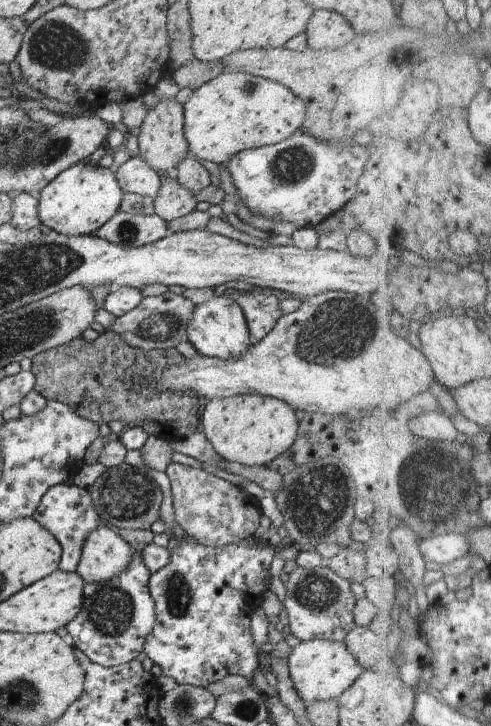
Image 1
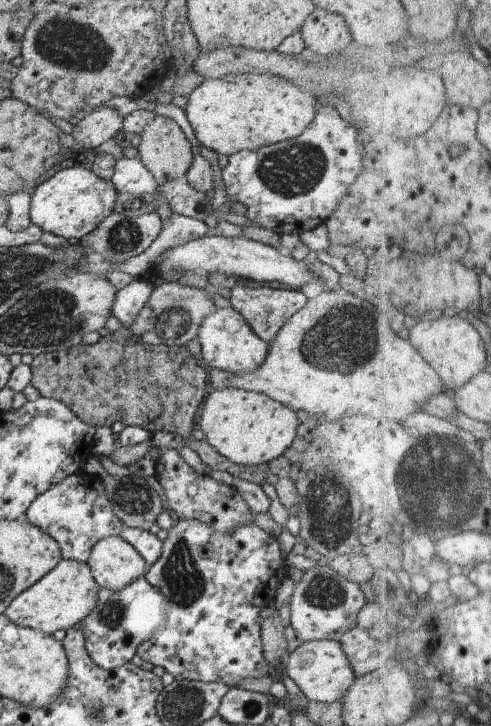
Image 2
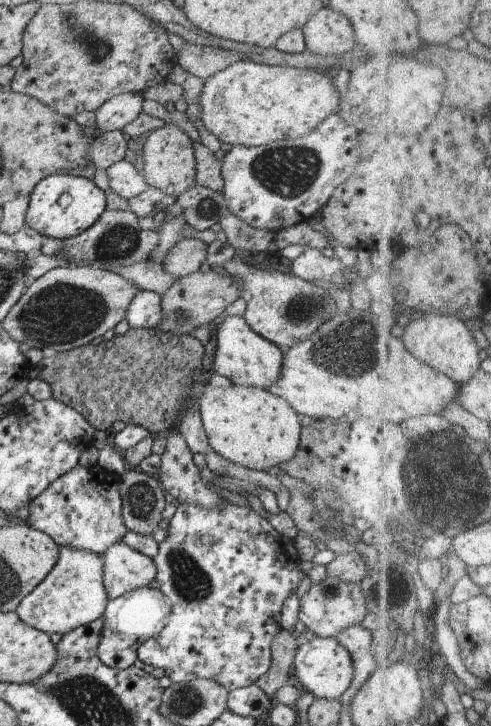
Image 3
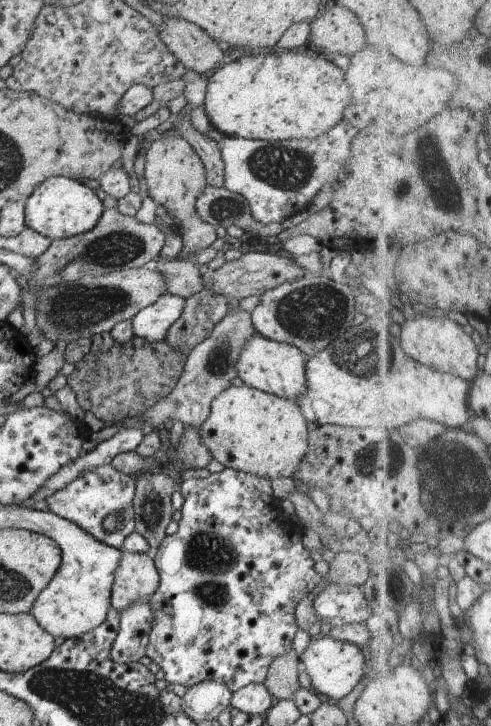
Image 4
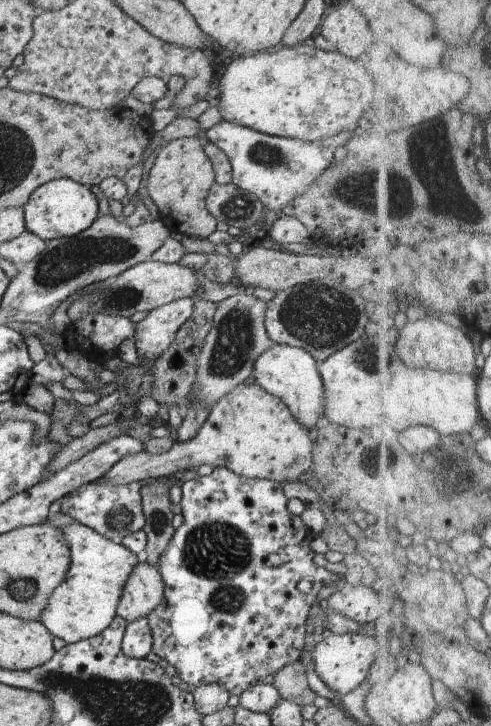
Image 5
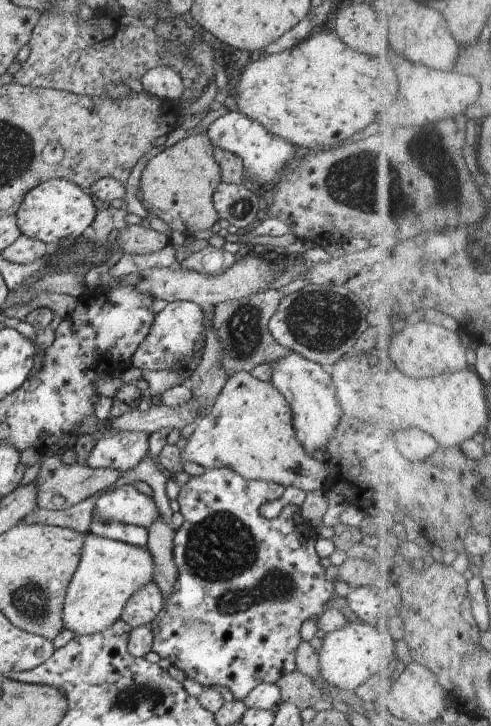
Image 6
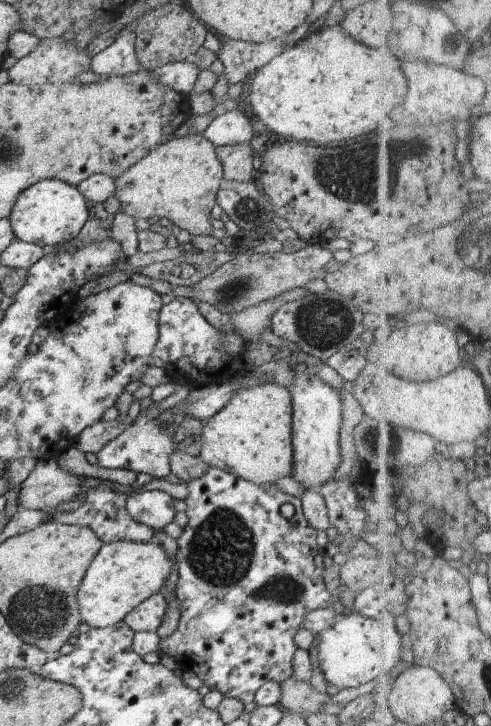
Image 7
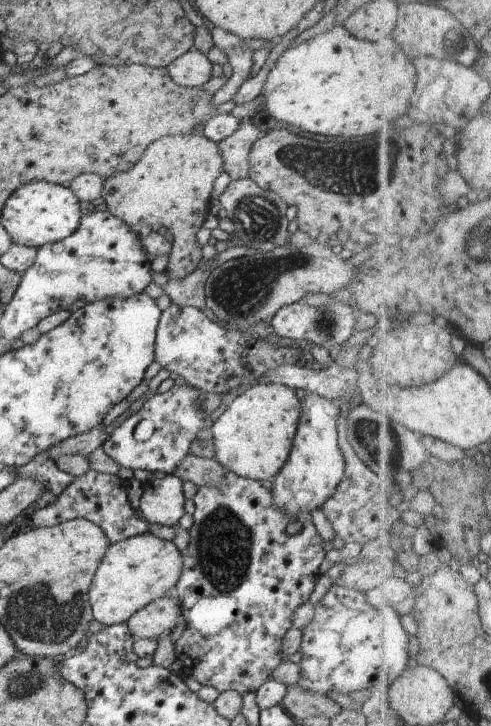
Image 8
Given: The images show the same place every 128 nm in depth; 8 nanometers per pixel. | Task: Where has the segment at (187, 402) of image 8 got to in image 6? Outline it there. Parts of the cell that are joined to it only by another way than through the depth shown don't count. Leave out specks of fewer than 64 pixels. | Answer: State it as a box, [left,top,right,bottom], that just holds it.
[86,432,148,472]

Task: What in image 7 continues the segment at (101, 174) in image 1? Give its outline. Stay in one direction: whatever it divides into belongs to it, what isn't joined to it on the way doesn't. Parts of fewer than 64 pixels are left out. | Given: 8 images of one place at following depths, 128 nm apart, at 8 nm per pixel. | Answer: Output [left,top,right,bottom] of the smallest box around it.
[9,179,90,248]

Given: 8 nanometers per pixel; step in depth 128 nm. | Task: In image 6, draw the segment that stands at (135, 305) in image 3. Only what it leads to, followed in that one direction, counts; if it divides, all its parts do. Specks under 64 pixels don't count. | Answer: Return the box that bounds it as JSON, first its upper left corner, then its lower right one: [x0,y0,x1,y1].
[129,300,205,370]

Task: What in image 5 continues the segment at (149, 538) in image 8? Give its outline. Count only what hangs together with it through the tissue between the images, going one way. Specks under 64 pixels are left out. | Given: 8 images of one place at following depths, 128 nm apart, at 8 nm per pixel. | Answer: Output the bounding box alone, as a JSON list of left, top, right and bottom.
[40,523,144,643]

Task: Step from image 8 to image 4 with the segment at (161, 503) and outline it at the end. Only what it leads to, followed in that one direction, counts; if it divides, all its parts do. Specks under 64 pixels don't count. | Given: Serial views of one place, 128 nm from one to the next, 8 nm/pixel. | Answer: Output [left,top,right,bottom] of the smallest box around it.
[46,464,136,549]

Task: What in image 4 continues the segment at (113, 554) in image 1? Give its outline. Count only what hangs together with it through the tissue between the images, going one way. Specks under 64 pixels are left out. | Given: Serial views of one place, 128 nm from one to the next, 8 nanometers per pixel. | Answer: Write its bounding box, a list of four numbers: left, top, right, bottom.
[111,550,160,612]

